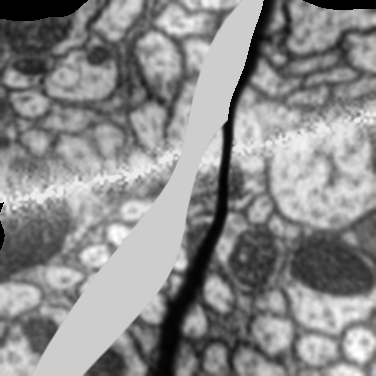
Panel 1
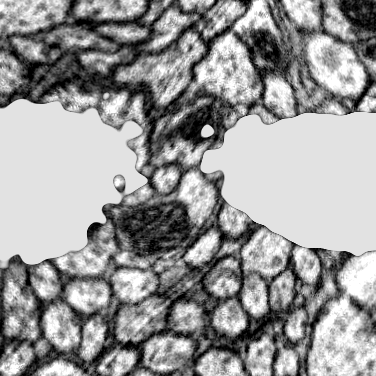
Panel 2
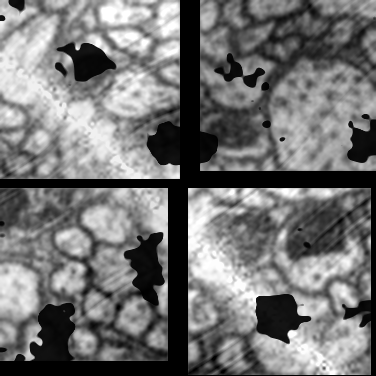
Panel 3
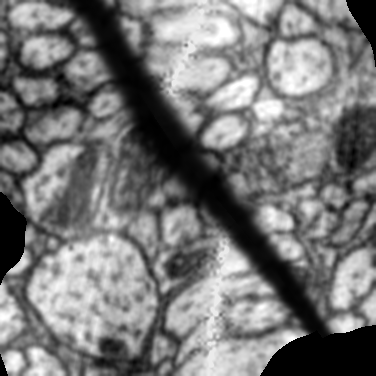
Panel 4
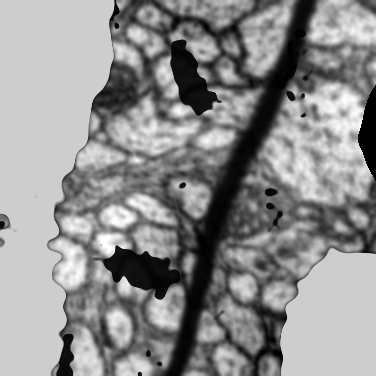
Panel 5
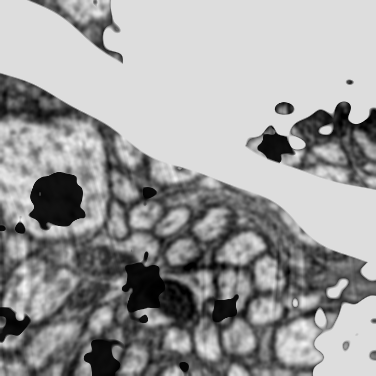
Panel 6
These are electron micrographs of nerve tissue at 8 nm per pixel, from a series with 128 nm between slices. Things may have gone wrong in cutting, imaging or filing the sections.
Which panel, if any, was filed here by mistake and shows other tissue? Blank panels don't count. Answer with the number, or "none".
none

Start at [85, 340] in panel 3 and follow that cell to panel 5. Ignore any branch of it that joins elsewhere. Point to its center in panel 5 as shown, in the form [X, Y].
[119, 325]

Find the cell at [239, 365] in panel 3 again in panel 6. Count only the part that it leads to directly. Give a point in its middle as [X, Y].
[135, 360]

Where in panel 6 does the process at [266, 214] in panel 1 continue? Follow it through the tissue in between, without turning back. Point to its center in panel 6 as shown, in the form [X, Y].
[142, 216]

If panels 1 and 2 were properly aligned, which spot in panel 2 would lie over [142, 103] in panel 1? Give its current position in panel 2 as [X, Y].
[269, 64]

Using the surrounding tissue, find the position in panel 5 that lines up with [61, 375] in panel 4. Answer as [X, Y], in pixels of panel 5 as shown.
[368, 64]

